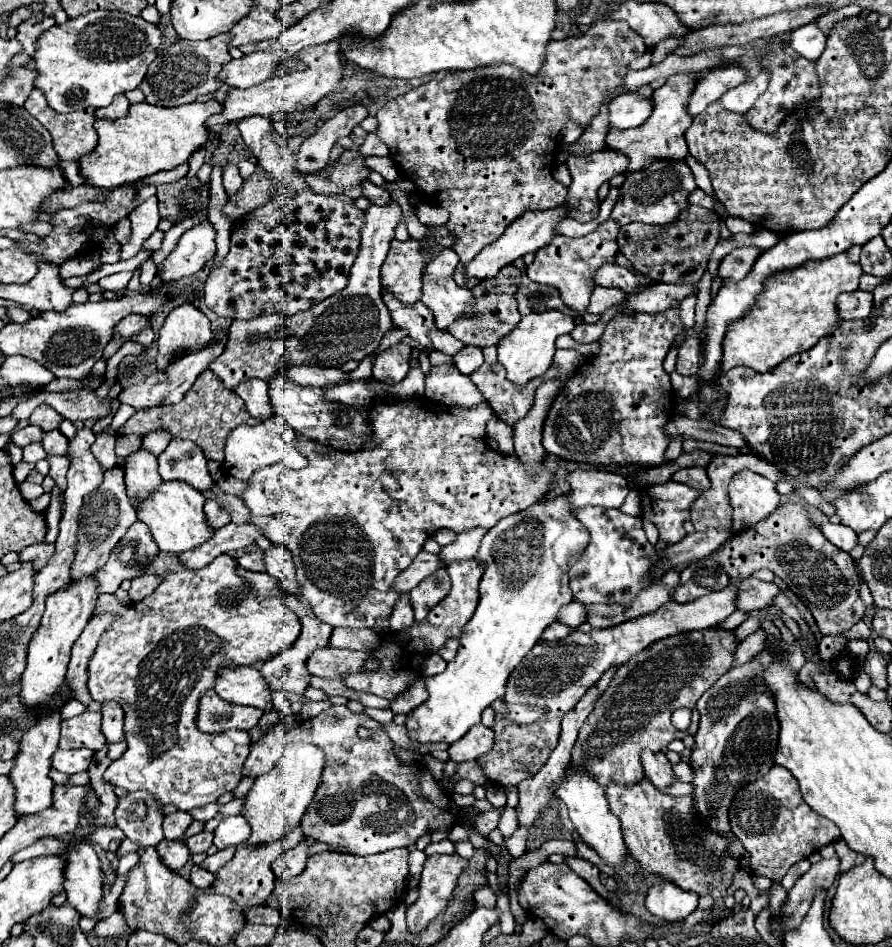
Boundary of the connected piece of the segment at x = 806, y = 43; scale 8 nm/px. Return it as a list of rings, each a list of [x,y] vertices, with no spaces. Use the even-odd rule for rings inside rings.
[[[805,24],[805,26],[799,26],[791,32],[789,44],[797,52],[801,52],[801,56],[805,56],[809,60],[817,60],[821,56],[821,52],[825,50],[827,36],[815,24]]]

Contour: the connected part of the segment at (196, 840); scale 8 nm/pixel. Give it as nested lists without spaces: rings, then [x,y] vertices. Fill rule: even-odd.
[[[207,830],[195,834],[195,836],[191,836],[191,838],[187,840],[187,846],[189,846],[189,850],[191,850],[193,854],[197,854],[197,852],[207,852],[211,844],[213,844],[213,832],[207,832]]]

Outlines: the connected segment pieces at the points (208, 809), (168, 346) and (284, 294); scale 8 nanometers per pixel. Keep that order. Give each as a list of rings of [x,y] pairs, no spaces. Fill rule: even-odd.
[[[217,802],[207,804],[207,806],[201,806],[201,808],[193,808],[193,810],[189,810],[189,814],[191,814],[195,820],[201,820],[201,822],[211,820],[217,812],[219,812],[219,804],[217,804]]]
[[[187,302],[171,310],[159,334],[159,372],[167,372],[167,368],[179,358],[201,350],[211,338],[211,322],[199,308]]]
[[[251,116],[237,122],[257,164],[269,170],[277,196],[235,222],[231,250],[219,268],[213,268],[205,286],[205,304],[231,320],[247,320],[281,312],[293,316],[343,290],[361,240],[361,210],[347,196],[313,194],[293,168],[295,154],[287,148],[271,120]]]

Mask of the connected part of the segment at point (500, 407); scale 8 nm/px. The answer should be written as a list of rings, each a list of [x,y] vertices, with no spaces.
[[[499,362],[493,366],[483,364],[471,374],[471,380],[477,384],[477,388],[481,388],[495,416],[509,426],[529,412],[529,404],[533,404],[533,392],[537,384],[541,384],[541,380],[533,380],[533,384],[527,384],[525,388],[513,388],[513,384],[505,380],[505,370]]]

